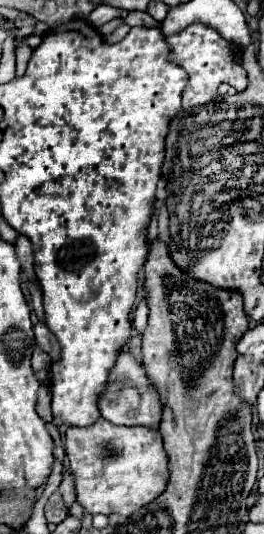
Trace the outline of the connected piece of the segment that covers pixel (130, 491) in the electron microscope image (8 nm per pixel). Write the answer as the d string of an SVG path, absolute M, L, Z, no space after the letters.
M100 417L90 427L68 427L64 445L76 481L78 503L92 515L118 513L128 517L166 489L168 455L158 429L118 427Z

